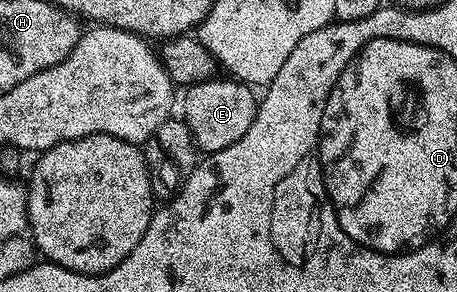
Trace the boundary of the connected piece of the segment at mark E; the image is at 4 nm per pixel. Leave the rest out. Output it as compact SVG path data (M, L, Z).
M236 79L217 80L198 81L184 90L183 120L198 150L205 155L223 151L223 147L231 147L231 143L243 139L243 135L247 135L247 127L251 127L255 119L259 104L258 98L253 98L254 90L245 82Z

